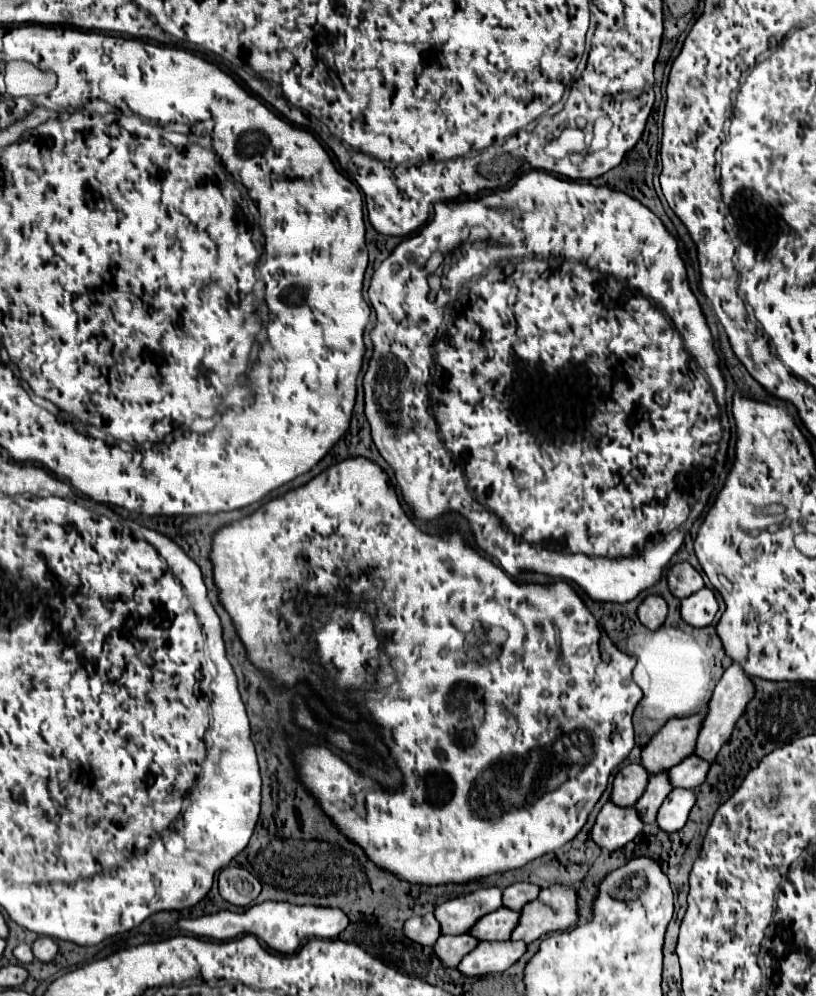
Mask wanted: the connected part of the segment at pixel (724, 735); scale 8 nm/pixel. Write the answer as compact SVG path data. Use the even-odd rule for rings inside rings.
M732 663L722 679L718 681L716 689L714 689L714 695L708 703L708 715L706 715L706 723L700 731L700 737L698 737L698 747L696 747L696 755L700 755L702 759L706 761L714 761L720 747L726 743L726 739L730 739L730 735L734 733L736 729L736 721L746 713L746 707L748 703L754 699L754 693L756 693L756 685L752 683L752 679L746 675L746 671L742 671L740 663Z

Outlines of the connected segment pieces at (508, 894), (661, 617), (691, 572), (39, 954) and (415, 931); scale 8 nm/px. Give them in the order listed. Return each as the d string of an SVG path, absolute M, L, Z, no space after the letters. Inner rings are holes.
M514 883L504 889L504 905L514 911L520 911L526 903L530 903L538 897L538 891L540 891L540 887L532 885L532 883Z
M660 595L646 597L638 607L638 619L652 631L666 621L666 615L668 615L668 605Z
M678 563L668 571L668 585L670 585L670 591L678 599L684 599L684 597L692 595L694 591L702 589L704 579L690 563Z
M40 937L32 943L32 951L34 951L34 957L40 959L40 961L52 961L58 953L58 945L56 941L52 941L50 937Z
M426 913L424 917L410 917L404 925L406 937L422 945L434 945L440 937L440 923L434 913Z

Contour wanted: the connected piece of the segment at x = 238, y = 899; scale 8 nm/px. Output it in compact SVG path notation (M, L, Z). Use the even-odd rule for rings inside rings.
M226 867L218 875L218 889L230 905L246 907L258 897L260 881L242 867Z

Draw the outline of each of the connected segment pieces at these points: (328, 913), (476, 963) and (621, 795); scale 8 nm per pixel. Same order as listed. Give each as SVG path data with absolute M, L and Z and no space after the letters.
M264 901L260 905L254 905L246 911L218 911L214 915L204 915L198 919L182 919L178 921L178 927L206 939L218 939L228 941L238 935L256 935L260 941L264 941L270 949L288 955L296 953L304 939L320 937L320 939L334 939L348 927L346 913L332 909L332 907L310 907L310 905L290 905L284 901Z
M480 941L470 955L466 955L458 969L464 975L488 975L502 973L514 965L526 953L524 941Z
M630 763L630 765L622 767L614 777L612 801L622 807L634 805L644 793L644 789L648 785L648 777L650 775L642 763Z

